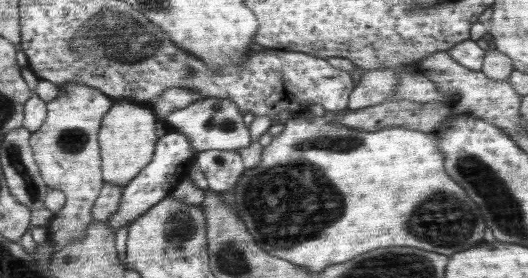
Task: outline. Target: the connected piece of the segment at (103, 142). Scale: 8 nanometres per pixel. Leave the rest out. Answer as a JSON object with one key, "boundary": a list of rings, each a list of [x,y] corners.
{"boundary":[[[115,100],[110,105],[98,131],[104,183],[115,184],[123,189],[151,161],[158,140],[155,132],[155,123],[158,121],[152,107],[129,100]]]}

